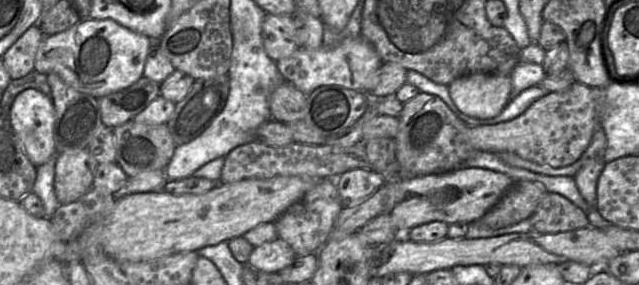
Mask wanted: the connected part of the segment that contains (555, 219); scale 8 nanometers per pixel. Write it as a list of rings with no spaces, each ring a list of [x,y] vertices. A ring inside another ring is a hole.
[[[548,192],[528,218],[531,232],[556,234],[589,226],[587,215],[567,198]]]

